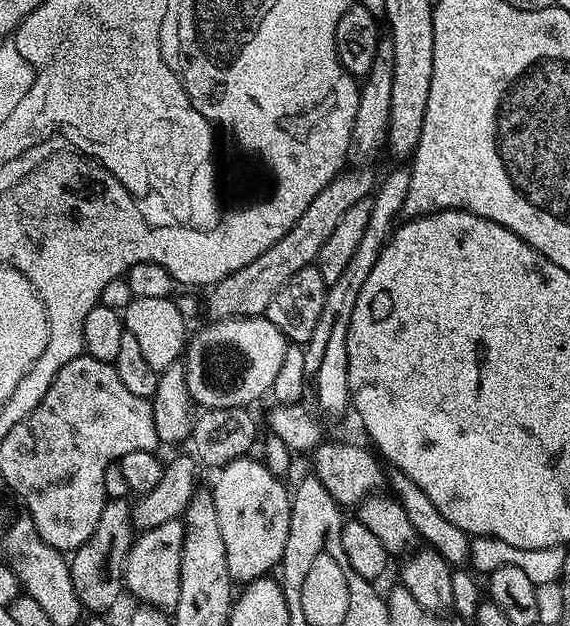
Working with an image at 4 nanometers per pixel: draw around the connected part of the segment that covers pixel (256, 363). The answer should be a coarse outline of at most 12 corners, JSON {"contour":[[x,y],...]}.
{"contour":[[219,318],[188,339],[198,407],[252,407],[287,340],[271,320]]}

